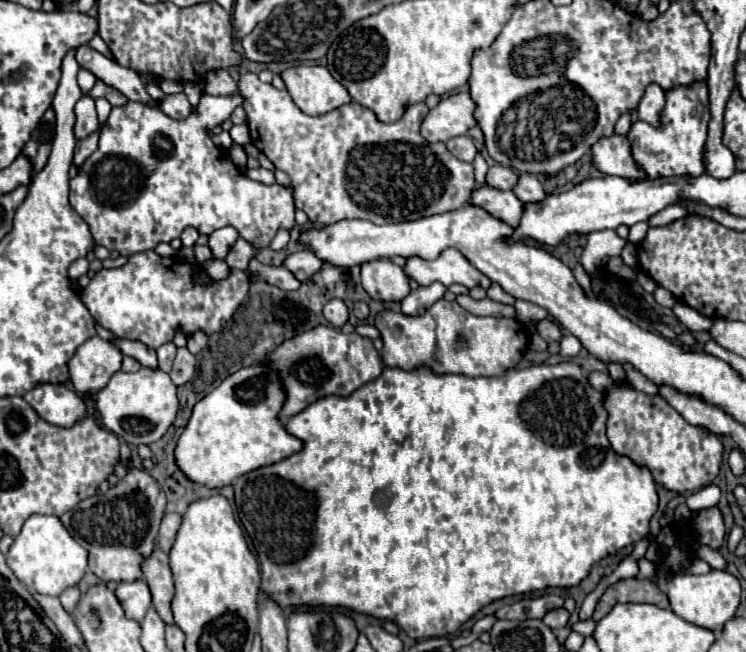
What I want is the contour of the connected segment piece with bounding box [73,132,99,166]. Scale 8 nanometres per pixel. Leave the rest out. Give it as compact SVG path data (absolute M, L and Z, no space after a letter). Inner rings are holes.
M95 132L95 134L91 134L91 136L87 136L87 138L77 142L77 146L75 146L75 158L73 158L75 166L81 166L97 150L97 140L99 140L99 134Z

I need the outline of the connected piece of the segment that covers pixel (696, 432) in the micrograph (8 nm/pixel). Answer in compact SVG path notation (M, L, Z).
M621 382L605 392L607 438L617 456L631 458L637 466L651 470L653 480L665 490L687 492L711 484L723 460L723 442L707 428L691 426L661 396L649 396L635 390L629 382Z

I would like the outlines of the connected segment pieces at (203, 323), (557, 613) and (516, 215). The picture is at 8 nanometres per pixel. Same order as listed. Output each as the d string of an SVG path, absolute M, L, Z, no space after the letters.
M149 250L129 256L129 262L121 268L99 270L89 286L81 290L81 300L95 322L103 328L111 330L119 338L139 340L155 350L173 340L175 328L183 328L187 336L195 330L203 330L207 334L219 332L247 296L249 286L251 280L241 270L231 270L229 278L209 286L195 284L193 264L165 260Z
M557 608L557 610L551 610L545 614L543 622L549 626L549 628L563 628L567 626L567 620L569 620L569 612L565 608Z
M481 186L473 190L473 196L469 200L473 206L485 208L493 218L509 224L509 226L519 226L521 214L523 214L523 202L515 198L513 192L503 192L491 186Z

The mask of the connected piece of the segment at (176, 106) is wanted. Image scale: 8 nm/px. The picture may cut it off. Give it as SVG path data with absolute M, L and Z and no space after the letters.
M181 92L181 94L167 96L165 100L161 100L161 102L159 102L159 110L165 112L167 116L175 118L175 120L185 120L185 116L189 116L193 108L191 108L187 96Z

